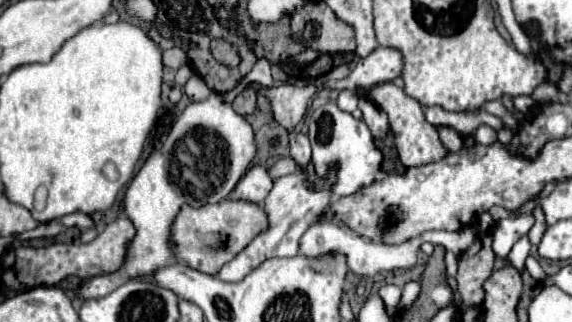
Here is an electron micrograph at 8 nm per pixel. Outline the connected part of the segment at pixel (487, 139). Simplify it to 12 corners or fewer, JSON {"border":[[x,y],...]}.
{"border":[[481,125],[475,131],[479,145],[497,143],[497,131],[489,125]]}

